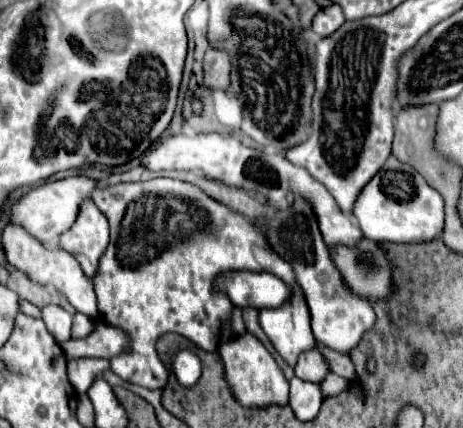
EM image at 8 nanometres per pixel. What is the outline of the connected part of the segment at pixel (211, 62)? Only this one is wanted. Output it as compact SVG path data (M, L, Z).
M209 48L203 58L203 82L207 88L221 88L225 90L229 86L229 60L225 52Z

